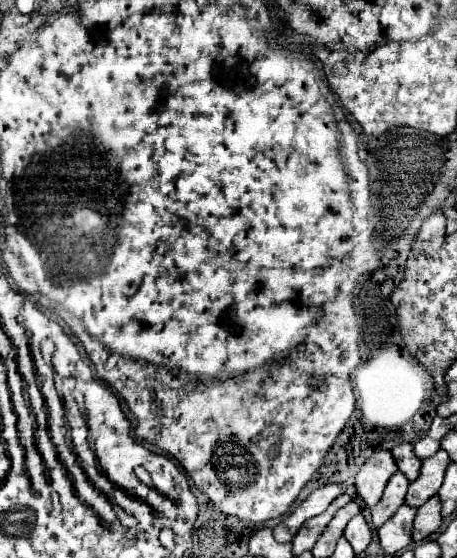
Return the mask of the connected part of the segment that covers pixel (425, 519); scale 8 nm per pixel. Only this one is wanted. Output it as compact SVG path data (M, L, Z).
M435 495L417 509L413 523L413 541L423 541L441 527L441 499Z

